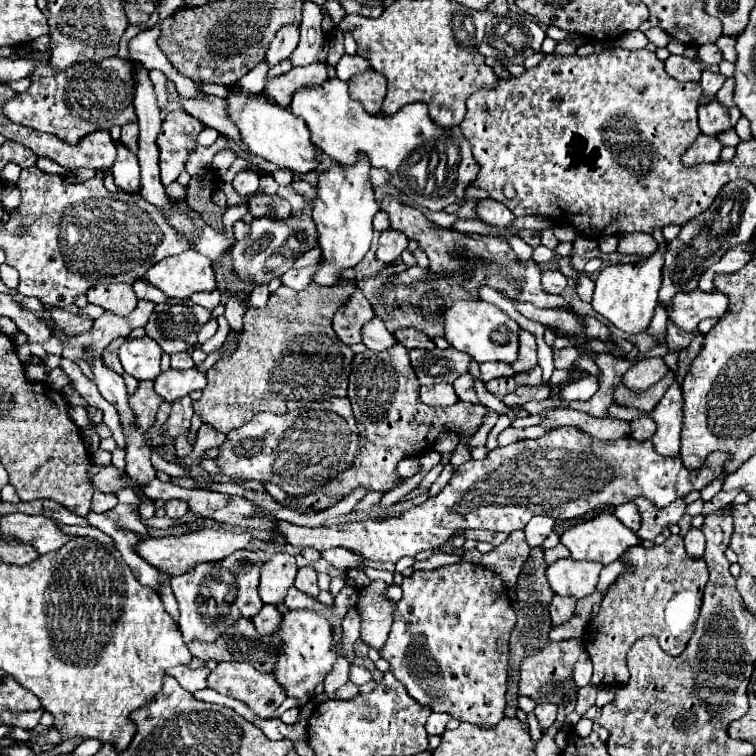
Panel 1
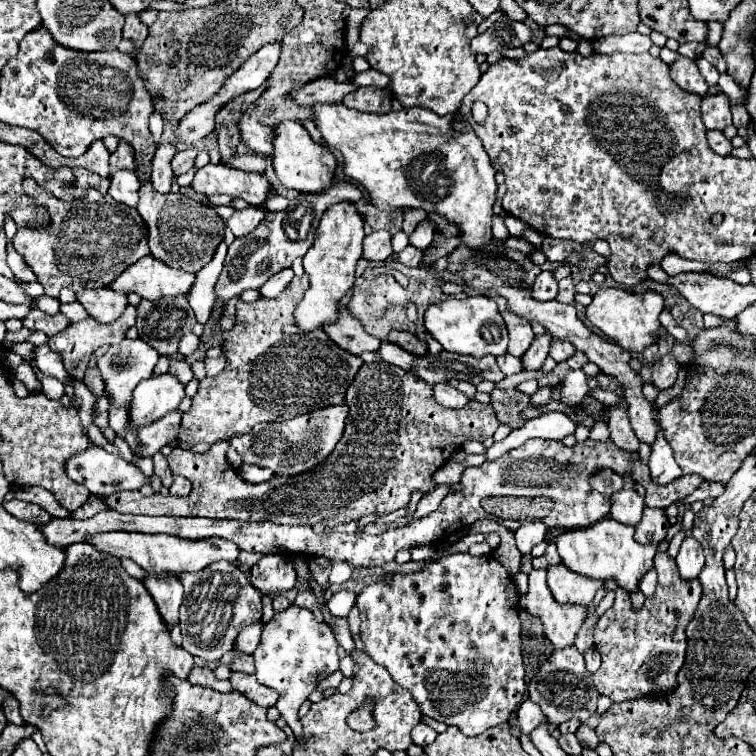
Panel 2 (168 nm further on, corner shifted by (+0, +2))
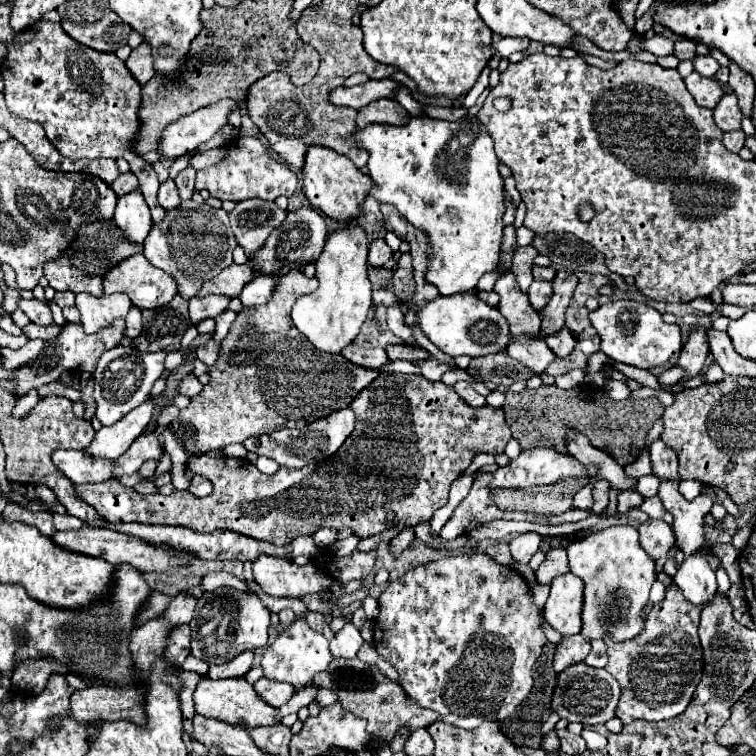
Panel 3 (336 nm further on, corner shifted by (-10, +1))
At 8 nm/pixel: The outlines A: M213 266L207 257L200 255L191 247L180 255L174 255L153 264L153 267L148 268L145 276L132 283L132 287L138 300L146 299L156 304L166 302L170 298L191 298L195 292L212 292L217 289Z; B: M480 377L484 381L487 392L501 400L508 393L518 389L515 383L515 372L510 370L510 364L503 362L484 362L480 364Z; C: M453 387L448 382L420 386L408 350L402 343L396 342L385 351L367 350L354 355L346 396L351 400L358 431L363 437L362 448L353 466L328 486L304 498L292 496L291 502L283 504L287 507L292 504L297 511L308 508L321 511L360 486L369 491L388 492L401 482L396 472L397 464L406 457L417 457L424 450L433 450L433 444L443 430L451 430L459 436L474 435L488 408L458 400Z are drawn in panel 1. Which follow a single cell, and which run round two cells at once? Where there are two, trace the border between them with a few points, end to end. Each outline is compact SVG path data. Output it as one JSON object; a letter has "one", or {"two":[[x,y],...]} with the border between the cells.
{"A":{"two":[[142,278],[160,288],[170,297]]},"B":{"two":[[512,376],[503,375],[484,382]]},"C":{"two":[[420,386],[417,392],[418,396],[427,404],[444,406],[452,404],[457,399]]}}

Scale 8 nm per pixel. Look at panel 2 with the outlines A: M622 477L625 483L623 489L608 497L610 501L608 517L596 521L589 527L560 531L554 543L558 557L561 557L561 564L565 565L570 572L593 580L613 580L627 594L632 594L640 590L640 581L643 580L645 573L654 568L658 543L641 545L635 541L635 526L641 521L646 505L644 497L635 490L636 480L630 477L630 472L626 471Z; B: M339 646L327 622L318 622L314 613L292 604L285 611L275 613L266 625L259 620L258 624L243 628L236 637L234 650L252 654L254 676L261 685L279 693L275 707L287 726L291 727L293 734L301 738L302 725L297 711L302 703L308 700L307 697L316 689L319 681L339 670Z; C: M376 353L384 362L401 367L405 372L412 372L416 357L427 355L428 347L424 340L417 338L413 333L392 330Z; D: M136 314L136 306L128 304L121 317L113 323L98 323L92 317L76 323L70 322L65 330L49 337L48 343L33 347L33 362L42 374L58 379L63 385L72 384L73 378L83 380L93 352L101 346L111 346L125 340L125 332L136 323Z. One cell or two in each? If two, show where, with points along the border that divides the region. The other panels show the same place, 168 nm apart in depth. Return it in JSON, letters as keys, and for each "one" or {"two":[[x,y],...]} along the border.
{"A":{"two":[[607,517],[621,522],[634,526]]},"B":{"two":[[264,625],[261,628],[259,642],[252,650],[252,654]]},"C":{"two":[[386,339],[389,343],[396,344],[416,356]]},"D":{"two":[[48,343],[48,346],[61,357],[64,368],[72,378]]}}

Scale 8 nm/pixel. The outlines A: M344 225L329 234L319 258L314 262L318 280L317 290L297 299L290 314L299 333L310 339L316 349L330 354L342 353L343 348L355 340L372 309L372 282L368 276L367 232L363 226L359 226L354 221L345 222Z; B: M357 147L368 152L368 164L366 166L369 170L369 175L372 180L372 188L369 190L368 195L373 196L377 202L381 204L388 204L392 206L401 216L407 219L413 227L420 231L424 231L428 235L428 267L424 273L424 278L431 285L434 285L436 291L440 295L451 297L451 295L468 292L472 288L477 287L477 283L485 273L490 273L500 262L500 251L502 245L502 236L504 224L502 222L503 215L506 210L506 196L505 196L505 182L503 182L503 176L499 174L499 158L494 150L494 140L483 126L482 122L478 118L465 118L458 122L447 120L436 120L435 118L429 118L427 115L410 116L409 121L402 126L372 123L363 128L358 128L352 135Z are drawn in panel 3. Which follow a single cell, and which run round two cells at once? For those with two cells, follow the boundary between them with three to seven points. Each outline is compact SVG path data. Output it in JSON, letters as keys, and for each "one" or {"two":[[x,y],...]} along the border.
{"A":"one","B":"one"}

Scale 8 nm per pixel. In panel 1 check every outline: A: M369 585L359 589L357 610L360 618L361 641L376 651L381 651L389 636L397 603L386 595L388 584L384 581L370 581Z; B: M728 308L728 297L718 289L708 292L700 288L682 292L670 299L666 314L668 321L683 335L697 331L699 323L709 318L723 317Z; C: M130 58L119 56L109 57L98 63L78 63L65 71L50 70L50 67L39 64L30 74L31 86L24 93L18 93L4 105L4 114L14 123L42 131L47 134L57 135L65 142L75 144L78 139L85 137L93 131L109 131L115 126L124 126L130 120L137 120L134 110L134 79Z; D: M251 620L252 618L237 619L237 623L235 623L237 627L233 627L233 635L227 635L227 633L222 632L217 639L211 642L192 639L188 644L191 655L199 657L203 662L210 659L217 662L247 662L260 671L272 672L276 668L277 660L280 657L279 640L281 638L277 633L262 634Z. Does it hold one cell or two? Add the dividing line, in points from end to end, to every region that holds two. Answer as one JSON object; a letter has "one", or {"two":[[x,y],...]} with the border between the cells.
{"A":"one","B":"one","C":"one","D":"one"}

